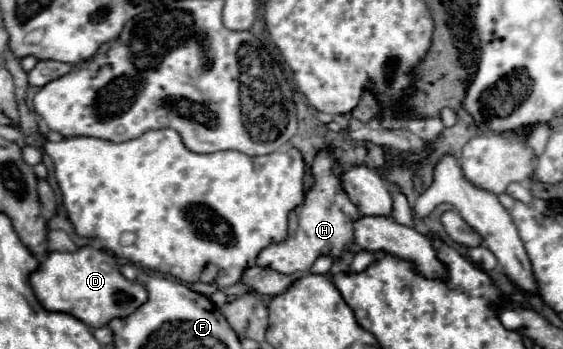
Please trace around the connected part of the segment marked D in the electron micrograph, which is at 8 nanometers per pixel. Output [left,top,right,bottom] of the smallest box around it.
[30,247,148,329]

